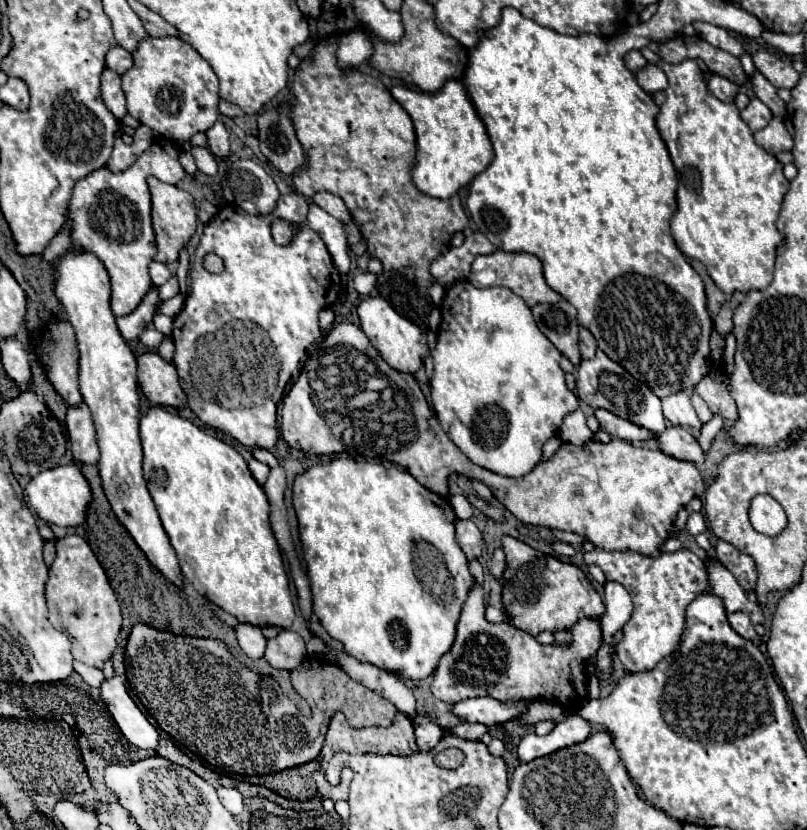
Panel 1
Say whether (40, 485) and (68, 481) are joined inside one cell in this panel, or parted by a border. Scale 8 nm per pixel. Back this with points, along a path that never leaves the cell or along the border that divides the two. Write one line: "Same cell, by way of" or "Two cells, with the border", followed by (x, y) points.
Same cell, by way of (54, 485)

